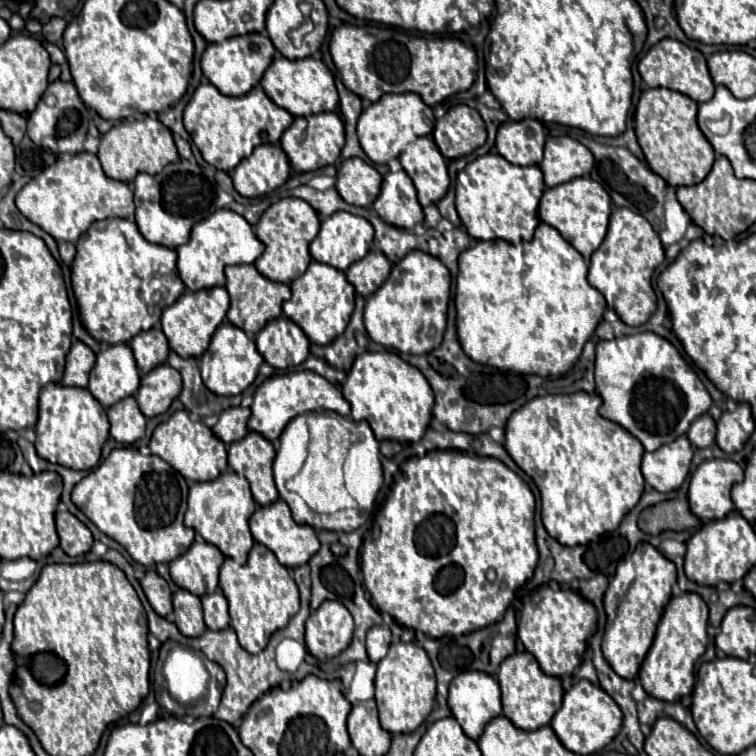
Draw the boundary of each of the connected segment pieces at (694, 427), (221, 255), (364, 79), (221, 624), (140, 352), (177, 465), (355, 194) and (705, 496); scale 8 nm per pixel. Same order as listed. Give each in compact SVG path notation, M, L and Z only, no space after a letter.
M706 413L706 415L700 415L688 429L688 441L692 443L692 447L696 449L704 449L704 447L710 447L714 443L714 437L716 437L716 423L714 419Z
M218 209L208 219L192 227L190 241L176 249L178 273L188 291L200 291L208 287L224 287L224 267L234 263L254 263L264 251L264 245L254 235L250 223L230 209Z
M340 25L332 31L330 37L330 53L332 61L342 77L342 83L348 91L356 93L362 99L378 101L384 93L418 93L422 101L430 107L440 103L442 99L470 89L476 79L476 51L466 47L458 39L440 39L440 37L414 37L396 27L356 27L356 25Z
M214 591L212 595L204 595L202 607L204 607L204 623L208 629L220 631L220 629L226 629L230 625L228 601L222 595L222 591Z
M158 327L138 333L130 341L130 349L132 349L136 365L142 373L150 373L156 365L162 365L170 353L168 341L166 341L162 329L158 329Z
M176 411L168 421L160 423L150 439L152 455L162 457L188 481L212 481L228 469L226 445L212 435L212 429L202 421L192 421L188 411Z
M352 157L342 163L336 175L336 189L350 205L370 207L382 187L382 175L364 159Z
M710 459L710 461L702 461L698 465L698 469L690 477L690 487L688 487L690 511L700 521L718 521L718 519L724 519L734 509L734 503L730 499L732 485L734 483L740 483L742 479L744 479L744 471L732 459Z

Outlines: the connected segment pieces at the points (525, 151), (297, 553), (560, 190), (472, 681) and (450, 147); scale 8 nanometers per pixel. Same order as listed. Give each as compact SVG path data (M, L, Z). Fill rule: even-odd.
M536 119L506 121L496 135L498 153L514 165L538 165L542 161L546 133Z
M278 499L276 503L272 503L268 507L258 507L254 511L254 515L250 517L250 531L252 531L254 539L260 545L268 547L278 557L278 561L288 569L296 569L296 567L308 563L310 557L320 549L320 541L318 541L314 529L310 525L298 525L290 515L290 507L282 499Z
M576 177L568 183L546 189L540 199L538 215L540 221L558 229L558 233L584 257L584 261L588 261L606 235L610 205L612 205L610 195L602 189L600 183L592 181L590 177Z
M464 671L452 679L450 695L448 695L448 707L456 721L460 721L460 727L468 737L474 741L482 735L488 721L502 715L502 703L500 703L500 687L494 681L492 675L482 671Z
M468 105L448 109L448 113L436 121L432 135L446 159L470 155L486 143L484 121L477 110Z

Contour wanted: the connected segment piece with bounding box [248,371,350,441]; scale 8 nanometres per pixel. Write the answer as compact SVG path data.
M290 371L284 375L268 377L254 393L252 403L252 415L248 419L248 429L260 433L268 441L276 441L290 419L304 413L322 413L322 411L334 411L342 417L350 417L350 405L342 397L342 393L328 383L324 377L312 371Z

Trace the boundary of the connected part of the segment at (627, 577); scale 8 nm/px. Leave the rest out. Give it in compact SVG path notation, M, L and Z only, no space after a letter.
M640 543L638 549L626 557L604 593L606 627L602 637L602 653L606 661L624 679L634 679L652 645L658 621L672 597L672 585L676 583L676 565L668 561L650 543Z

